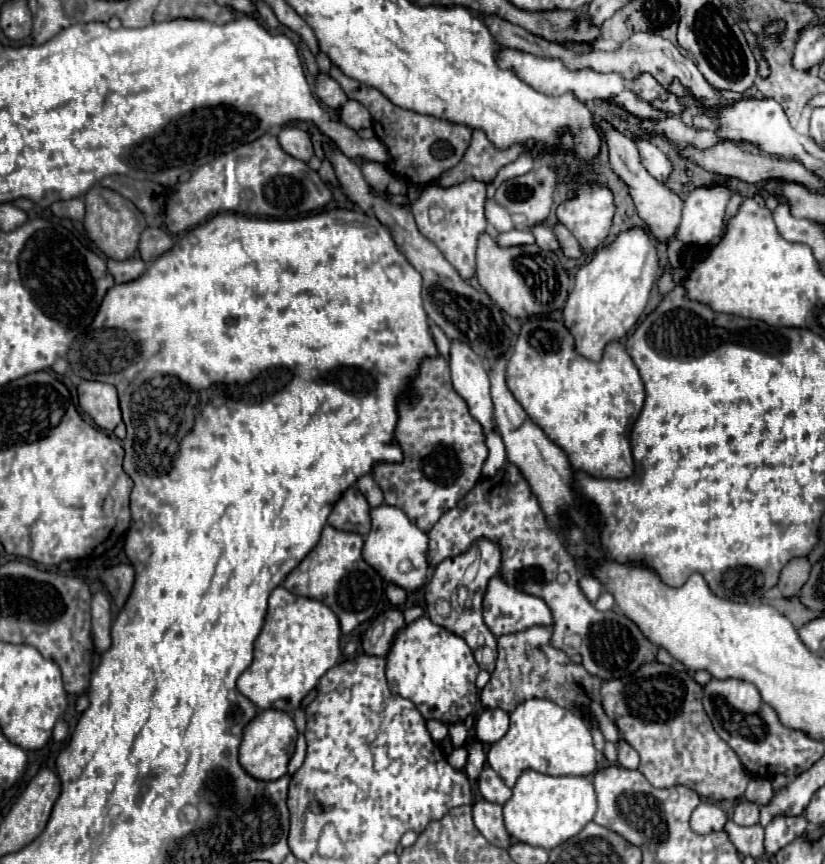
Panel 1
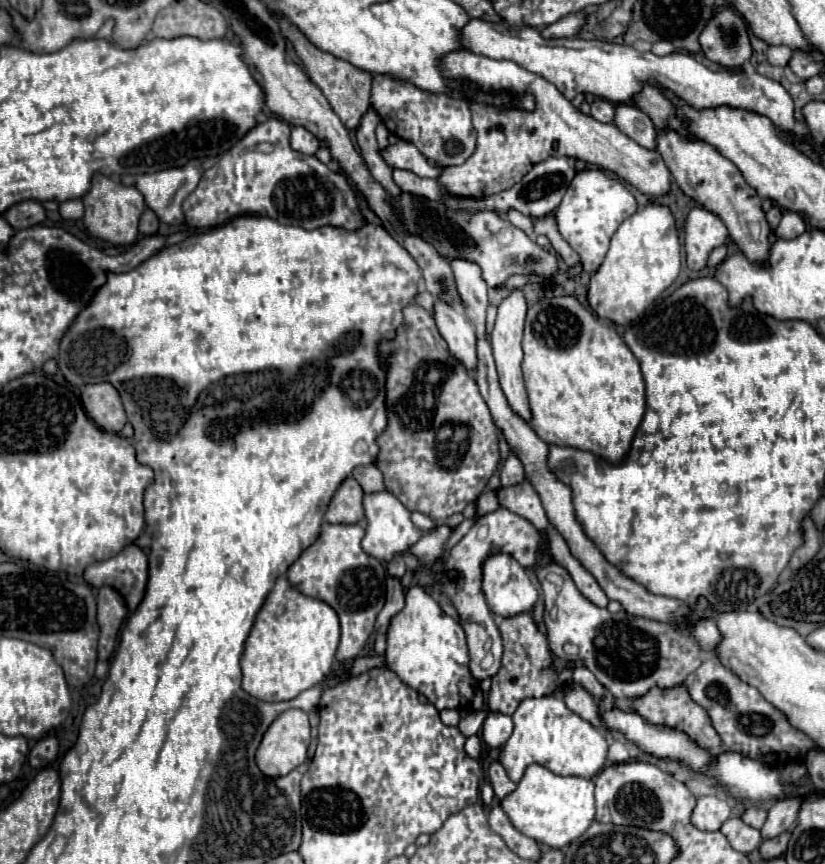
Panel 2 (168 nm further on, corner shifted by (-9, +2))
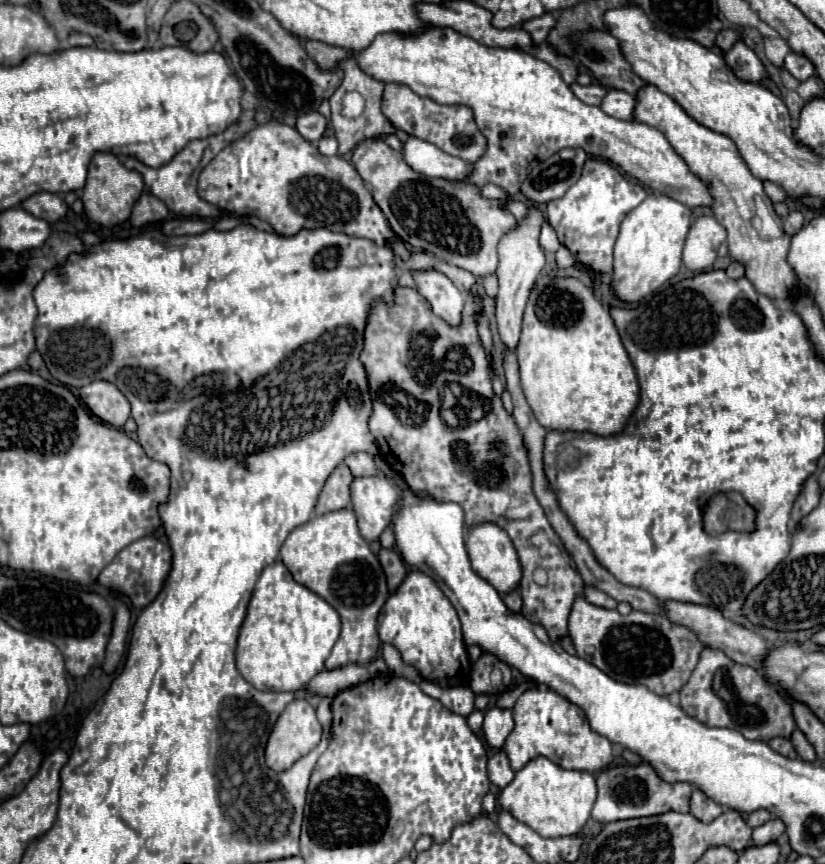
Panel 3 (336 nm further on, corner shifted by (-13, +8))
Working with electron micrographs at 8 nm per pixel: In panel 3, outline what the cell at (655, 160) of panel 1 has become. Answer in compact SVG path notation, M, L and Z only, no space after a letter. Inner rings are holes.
M608 90L600 108L618 120L632 120L632 110L634 110L634 96L628 96L628 92L620 90Z

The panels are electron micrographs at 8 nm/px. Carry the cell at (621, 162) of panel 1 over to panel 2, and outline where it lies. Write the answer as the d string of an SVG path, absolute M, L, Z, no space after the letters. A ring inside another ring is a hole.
M594 100L594 104L590 106L590 116L596 118L598 122L608 122L614 124L614 104L610 104L608 100Z

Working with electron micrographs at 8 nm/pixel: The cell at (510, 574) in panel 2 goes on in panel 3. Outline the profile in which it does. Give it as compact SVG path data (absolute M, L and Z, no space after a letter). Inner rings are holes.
M484 522L484 524L466 528L466 550L468 550L468 558L472 562L472 570L480 578L490 582L500 594L506 594L520 584L522 566L518 562L518 554L512 546L510 536L500 526L492 524L492 522Z

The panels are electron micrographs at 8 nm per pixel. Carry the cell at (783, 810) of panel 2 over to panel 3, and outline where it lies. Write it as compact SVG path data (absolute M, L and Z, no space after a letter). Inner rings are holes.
M770 820L764 826L754 828L754 832L752 832L752 844L754 846L764 846L764 844L776 842L782 834L784 834L782 820Z

